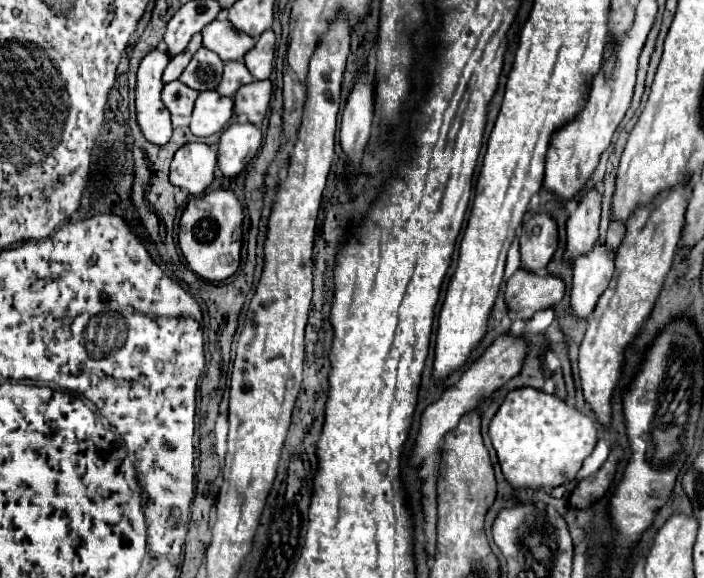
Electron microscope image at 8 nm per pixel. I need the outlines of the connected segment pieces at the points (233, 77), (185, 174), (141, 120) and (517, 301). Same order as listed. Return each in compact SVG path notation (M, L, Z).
M226 62L224 64L224 76L222 76L216 90L222 96L234 96L234 92L238 92L238 88L242 84L250 84L252 80L254 80L254 76L250 76L244 62Z
M204 142L182 146L170 166L170 182L190 194L202 194L214 180L218 154Z
M158 46L150 56L144 56L138 68L138 82L136 82L136 112L138 124L144 136L162 146L172 136L170 112L162 104L162 72L168 64L170 56L166 56L166 48Z
M518 270L504 290L504 300L510 312L528 320L538 310L554 308L564 296L564 282L548 274L532 274Z

